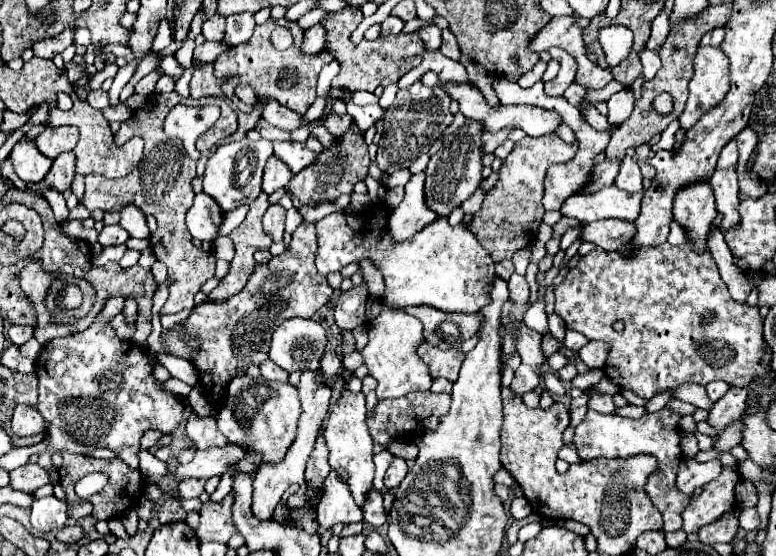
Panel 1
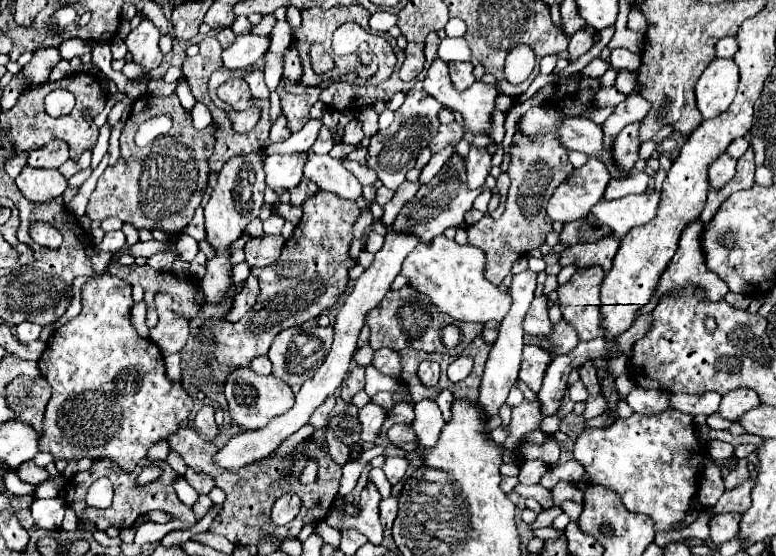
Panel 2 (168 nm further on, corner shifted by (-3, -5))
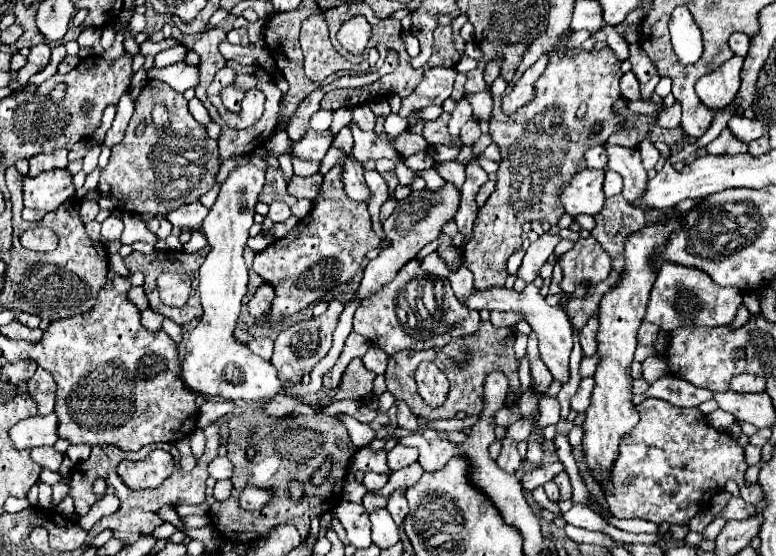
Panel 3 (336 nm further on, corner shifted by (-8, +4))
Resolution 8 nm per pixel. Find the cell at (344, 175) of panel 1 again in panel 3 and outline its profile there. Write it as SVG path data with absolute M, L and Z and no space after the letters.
M312 174L306 178L292 176L288 182L288 194L296 198L316 198L322 186L322 174Z

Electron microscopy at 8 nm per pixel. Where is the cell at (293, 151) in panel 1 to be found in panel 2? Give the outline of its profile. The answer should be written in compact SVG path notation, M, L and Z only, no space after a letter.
M307 151L303 177L317 183L323 191L337 193L343 199L357 199L361 195L361 183L357 177L341 167L339 159L333 159L329 155Z

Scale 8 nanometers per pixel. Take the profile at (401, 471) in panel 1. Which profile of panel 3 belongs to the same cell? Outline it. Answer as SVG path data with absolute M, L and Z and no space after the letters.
M396 444L390 452L388 452L388 466L390 470L400 470L404 466L410 466L418 460L418 450L404 446L404 444Z

